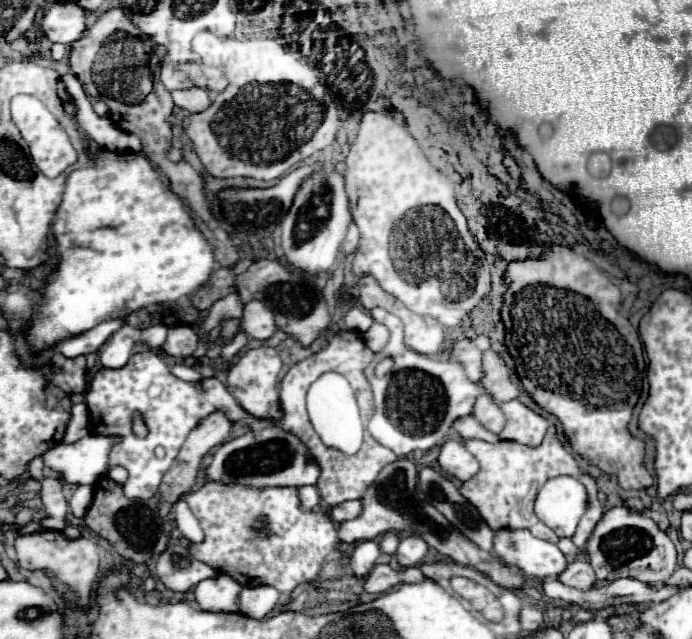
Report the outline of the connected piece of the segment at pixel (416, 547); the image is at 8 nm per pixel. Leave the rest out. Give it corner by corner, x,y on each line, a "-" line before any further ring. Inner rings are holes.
411,535
411,537
403,537
399,547
397,547
397,553
395,553
395,559
401,567
413,567
413,565
419,565
423,555
427,553
427,543
423,543
423,539
419,539
417,535

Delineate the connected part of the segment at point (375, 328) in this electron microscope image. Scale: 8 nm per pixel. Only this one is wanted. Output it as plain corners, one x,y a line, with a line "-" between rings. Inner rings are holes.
373,323
373,325
363,333
365,345
367,345
371,351
375,351
375,353
385,347
387,339
389,339
389,331
387,331
381,323

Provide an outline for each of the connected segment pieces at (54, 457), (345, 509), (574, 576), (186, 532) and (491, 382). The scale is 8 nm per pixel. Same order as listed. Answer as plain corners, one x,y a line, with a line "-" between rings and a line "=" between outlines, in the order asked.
87,435
75,443
57,443
43,461
69,485
95,485
107,471
109,449
115,441
117,437
=
347,501
347,503
341,503
341,505
335,505
331,511
329,511
329,517
335,521
335,523
341,523
341,521
347,521
347,519
355,519
361,511
361,503
359,501
=
573,559
567,563
565,571
557,575
557,579
563,583
563,585
569,585
569,587
577,587
577,589
591,589
593,583
595,583
595,573
591,569
591,565
585,561
585,559
=
181,499
175,503
175,521
177,521
177,527
183,533
183,537
189,539
191,543
201,543
205,539
197,519
191,515
189,507
=
493,351
483,353
481,371
483,371
481,385
483,385
485,393
493,397
495,403
505,403
519,395
519,391
513,387
509,375
507,375
505,363
497,357
497,353
493,353

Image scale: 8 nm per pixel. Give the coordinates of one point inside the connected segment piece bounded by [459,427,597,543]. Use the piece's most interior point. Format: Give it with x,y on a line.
510,475

